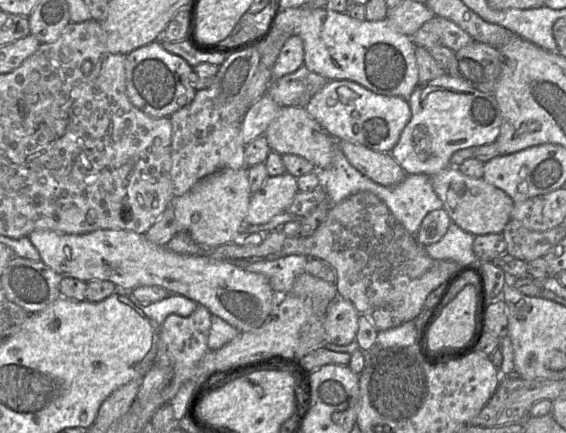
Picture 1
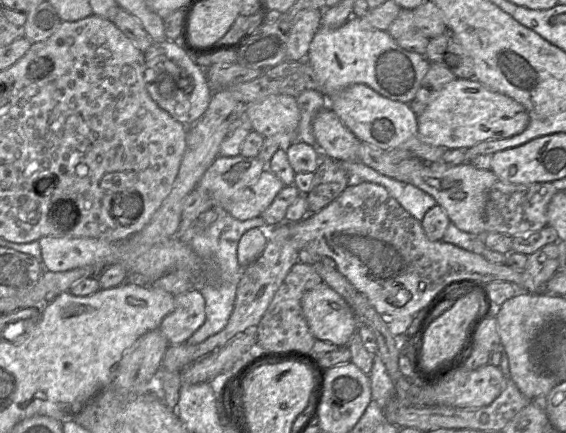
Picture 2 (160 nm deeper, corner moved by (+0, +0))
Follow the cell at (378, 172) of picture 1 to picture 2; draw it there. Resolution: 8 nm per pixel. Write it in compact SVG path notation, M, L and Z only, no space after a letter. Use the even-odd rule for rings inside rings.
M329 107L316 114L312 122L312 130L324 155L339 161L358 161L361 141Z

